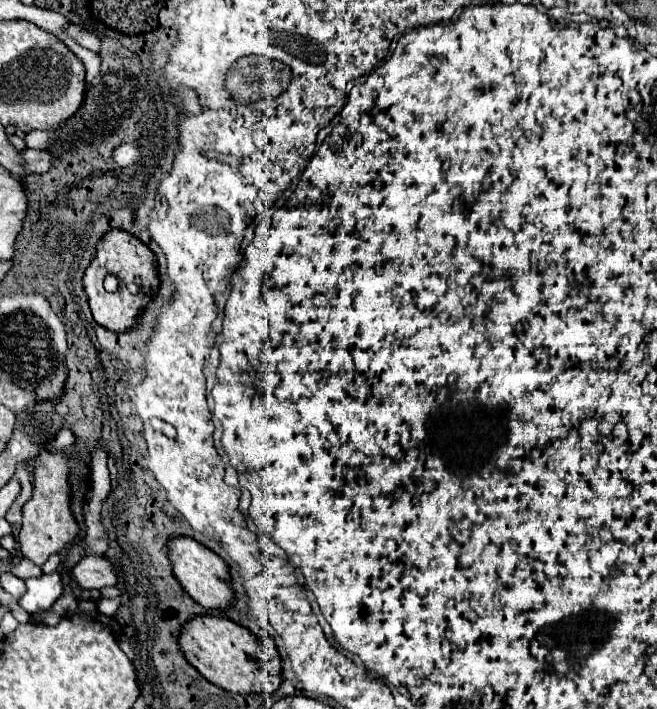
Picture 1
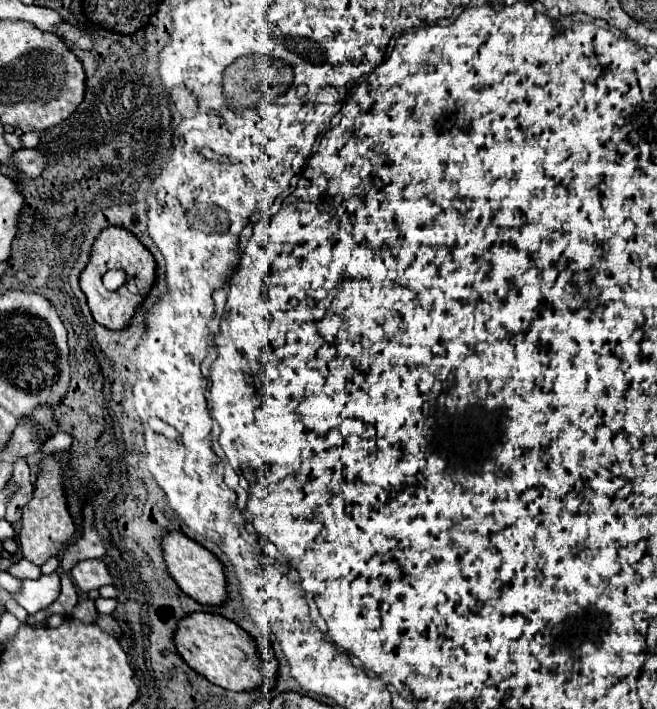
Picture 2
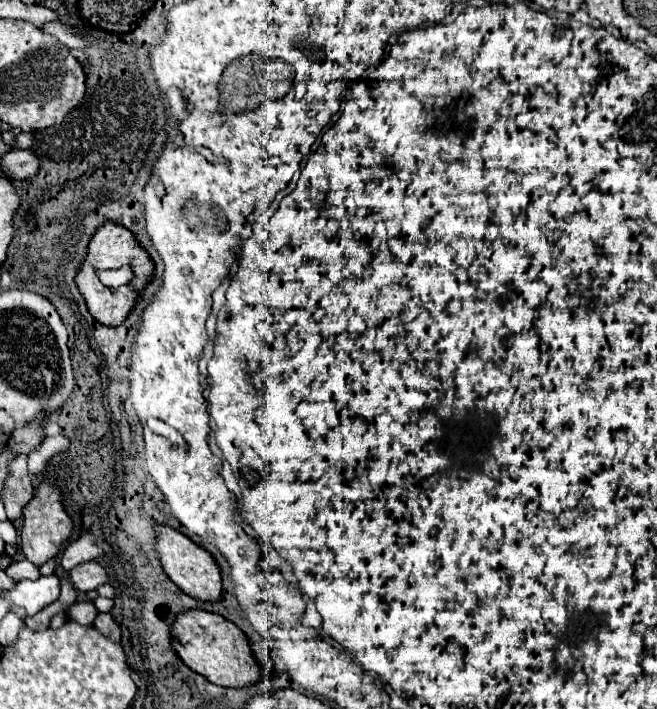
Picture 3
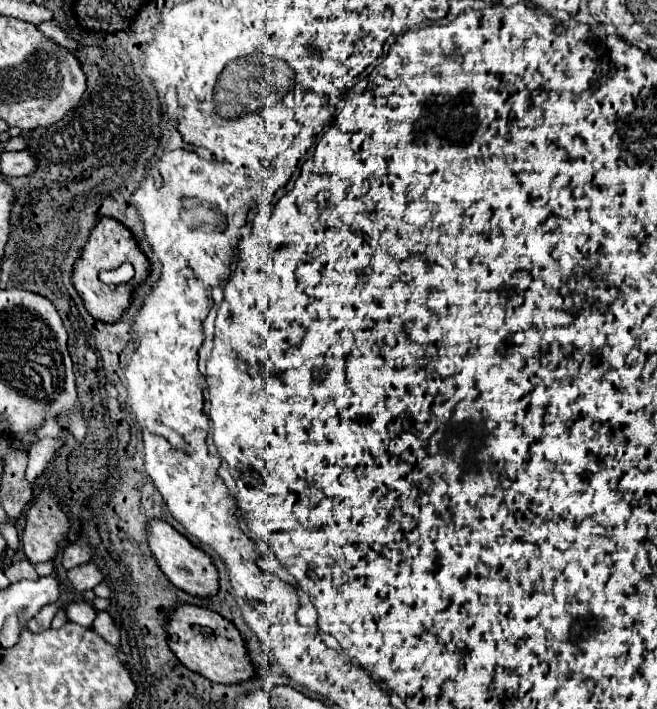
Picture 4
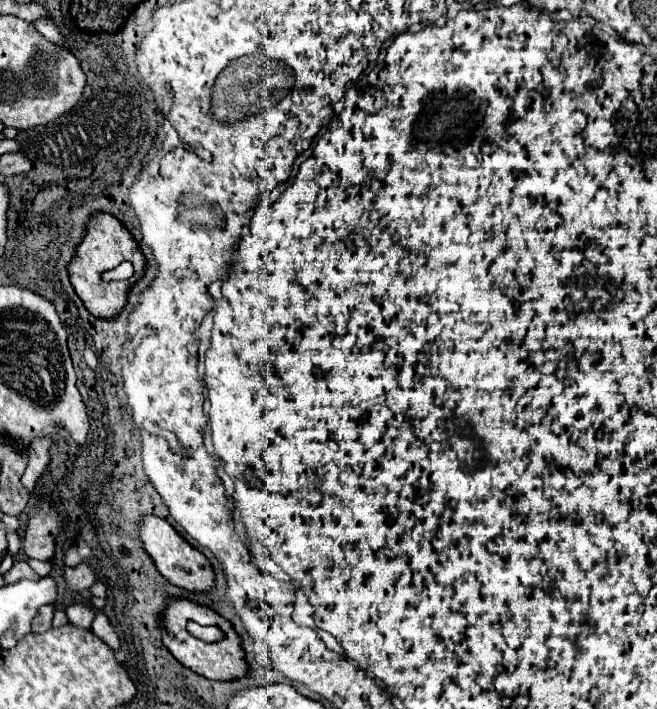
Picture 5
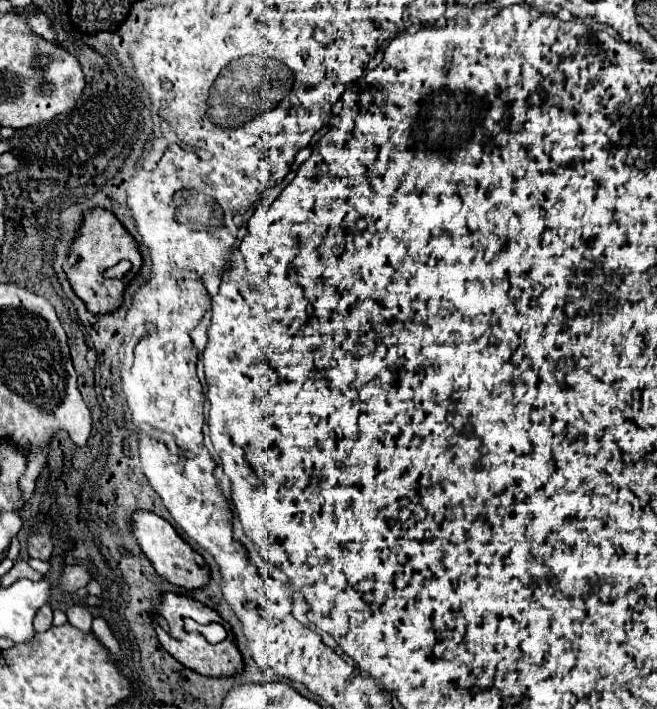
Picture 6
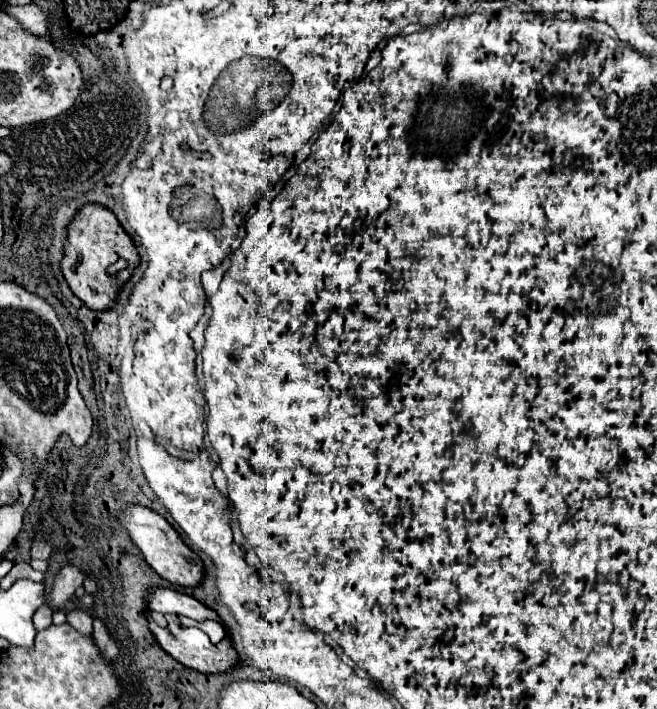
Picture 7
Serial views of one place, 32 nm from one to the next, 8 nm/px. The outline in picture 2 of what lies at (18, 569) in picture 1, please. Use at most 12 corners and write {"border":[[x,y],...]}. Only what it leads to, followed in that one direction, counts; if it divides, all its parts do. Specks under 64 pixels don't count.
{"border":[[26,558],[12,564],[8,572],[18,578],[38,578],[40,568]]}

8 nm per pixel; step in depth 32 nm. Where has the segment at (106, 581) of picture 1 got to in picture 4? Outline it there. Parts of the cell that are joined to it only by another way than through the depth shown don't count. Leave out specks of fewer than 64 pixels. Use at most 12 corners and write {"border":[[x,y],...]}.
{"border":[[94,564],[66,570],[66,580],[76,592],[92,590],[102,582]]}

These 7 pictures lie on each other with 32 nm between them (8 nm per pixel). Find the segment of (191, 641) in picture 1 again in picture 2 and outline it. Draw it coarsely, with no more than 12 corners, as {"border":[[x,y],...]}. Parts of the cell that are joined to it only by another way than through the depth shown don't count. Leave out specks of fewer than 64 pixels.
{"border":[[210,612],[178,620],[184,662],[216,686],[276,682],[252,638]]}

